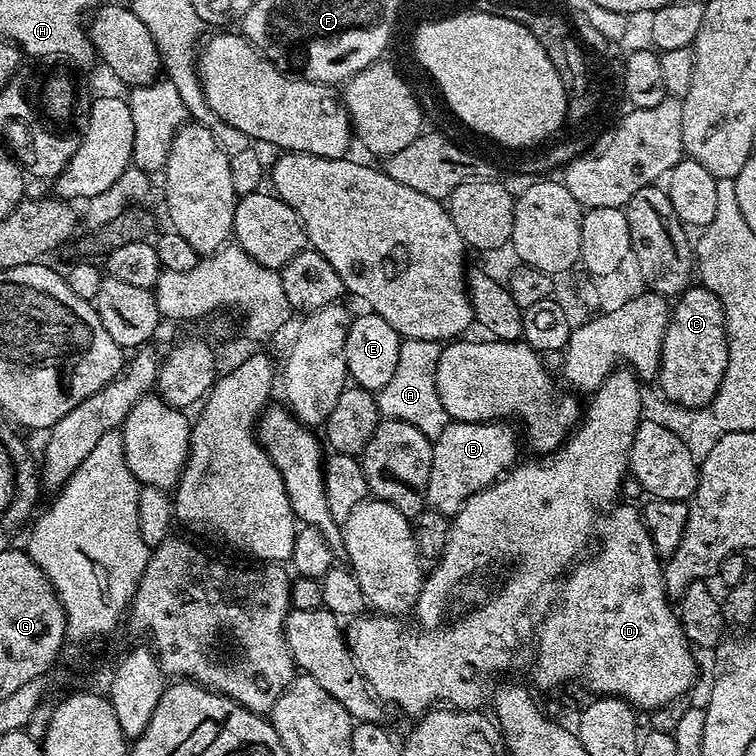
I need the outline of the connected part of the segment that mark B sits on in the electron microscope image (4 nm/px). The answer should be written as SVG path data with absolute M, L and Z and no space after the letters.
M457 420L449 422L446 430L432 441L430 482L426 486L426 504L432 512L441 512L449 518L483 488L495 484L517 463L516 432L511 423L489 422L475 424Z

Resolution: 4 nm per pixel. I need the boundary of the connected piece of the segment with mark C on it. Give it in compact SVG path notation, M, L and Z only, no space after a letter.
M689 286L671 309L672 317L660 355L659 391L671 403L707 408L718 394L728 361L728 335L724 332L722 302L718 302L718 298L706 287Z

